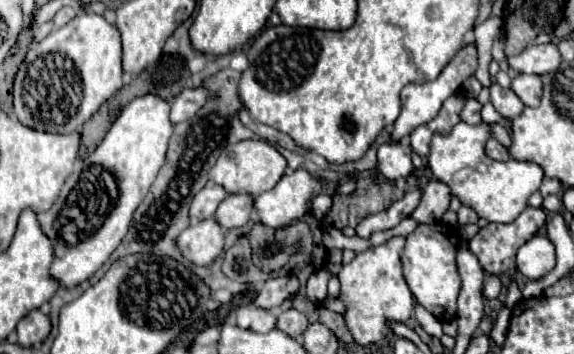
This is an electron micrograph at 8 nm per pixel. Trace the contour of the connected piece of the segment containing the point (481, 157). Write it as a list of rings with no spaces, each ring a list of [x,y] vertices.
[[[460,121],[458,125],[454,125],[450,135],[432,137],[428,169],[432,171],[434,179],[450,187],[452,197],[458,197],[462,205],[470,205],[470,209],[474,209],[478,217],[484,217],[492,223],[510,223],[522,213],[522,209],[526,209],[528,197],[540,187],[544,173],[536,163],[524,163],[516,159],[500,163],[486,157],[484,145],[488,139],[488,123],[468,125]]]

